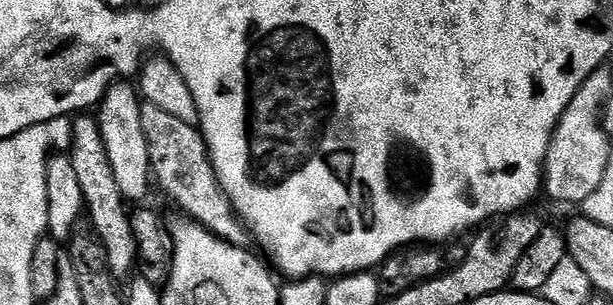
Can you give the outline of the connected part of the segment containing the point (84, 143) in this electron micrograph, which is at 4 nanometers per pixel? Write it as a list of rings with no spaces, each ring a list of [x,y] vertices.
[[[79,115],[74,118],[69,156],[77,180],[81,182],[85,213],[88,218],[91,216],[91,225],[95,228],[94,236],[105,251],[107,267],[112,278],[120,279],[119,277],[125,276],[130,269],[136,268],[139,244],[135,242],[131,213],[126,209],[128,206],[125,204],[125,199],[113,179],[113,169],[109,167],[99,123],[94,116]]]

